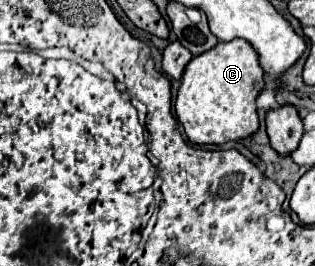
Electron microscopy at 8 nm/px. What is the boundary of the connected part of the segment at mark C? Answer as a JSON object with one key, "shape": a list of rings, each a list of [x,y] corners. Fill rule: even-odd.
{"shape":[[[246,40],[218,42],[214,50],[194,56],[190,64],[186,64],[174,104],[176,116],[184,126],[188,140],[198,146],[224,144],[256,132],[256,96],[264,84],[262,74],[258,54],[250,48],[250,44],[246,44]]]}

